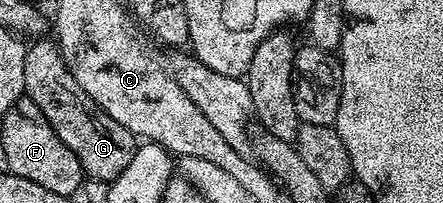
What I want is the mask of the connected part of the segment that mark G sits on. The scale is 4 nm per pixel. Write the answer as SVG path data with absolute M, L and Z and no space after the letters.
M36 39L24 51L24 91L34 103L38 103L38 111L46 115L46 123L54 127L58 139L74 151L78 163L84 169L85 178L110 183L130 163L137 138L122 123L110 119L106 111L92 101L85 99L71 84L63 85L56 69L63 70L66 62L60 54L60 46L55 40Z

